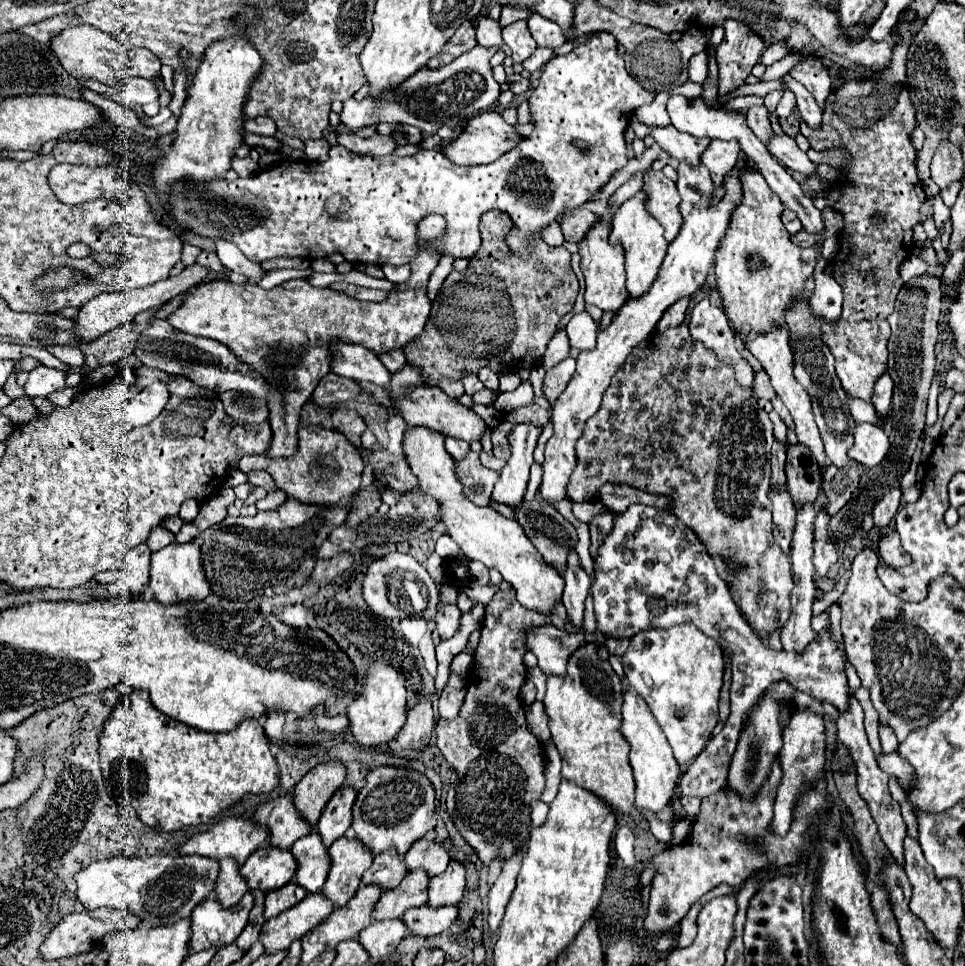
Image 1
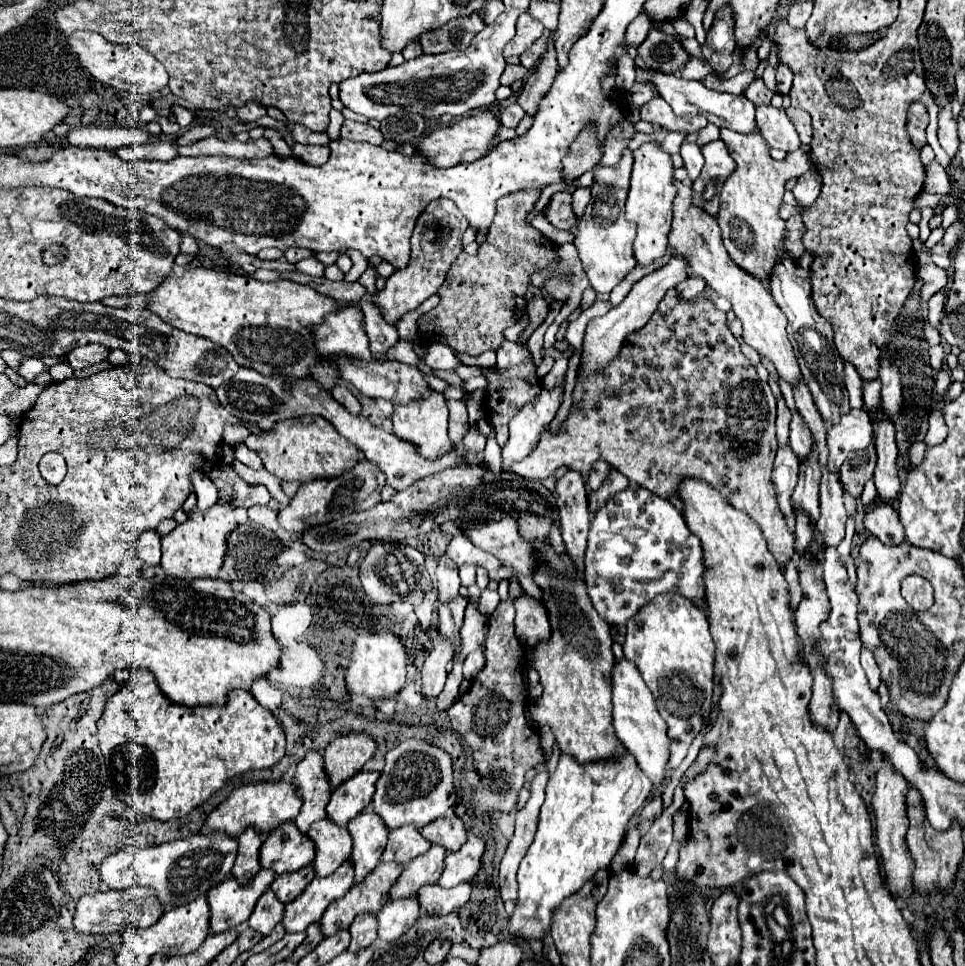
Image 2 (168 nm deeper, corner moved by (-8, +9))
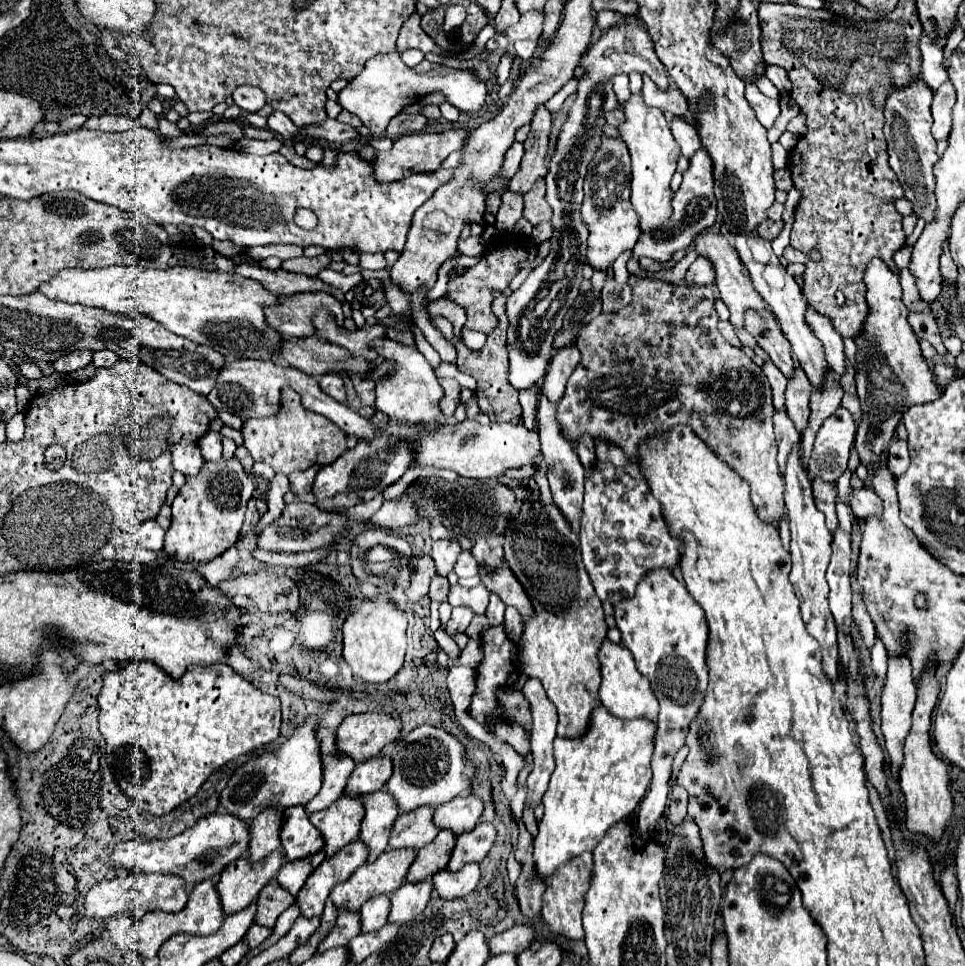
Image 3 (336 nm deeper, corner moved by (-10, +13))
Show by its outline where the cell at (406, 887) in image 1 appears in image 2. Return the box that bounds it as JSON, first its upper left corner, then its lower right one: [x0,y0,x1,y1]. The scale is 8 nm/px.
[391,845,445,899]

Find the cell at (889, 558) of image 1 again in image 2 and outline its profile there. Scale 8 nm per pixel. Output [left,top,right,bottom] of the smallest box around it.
[865,503,905,545]

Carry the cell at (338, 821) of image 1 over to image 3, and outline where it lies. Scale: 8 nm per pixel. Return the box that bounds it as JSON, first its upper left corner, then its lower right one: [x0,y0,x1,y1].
[345,755,393,795]

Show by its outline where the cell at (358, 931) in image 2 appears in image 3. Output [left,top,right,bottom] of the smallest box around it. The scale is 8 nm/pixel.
[359,895,391,933]

